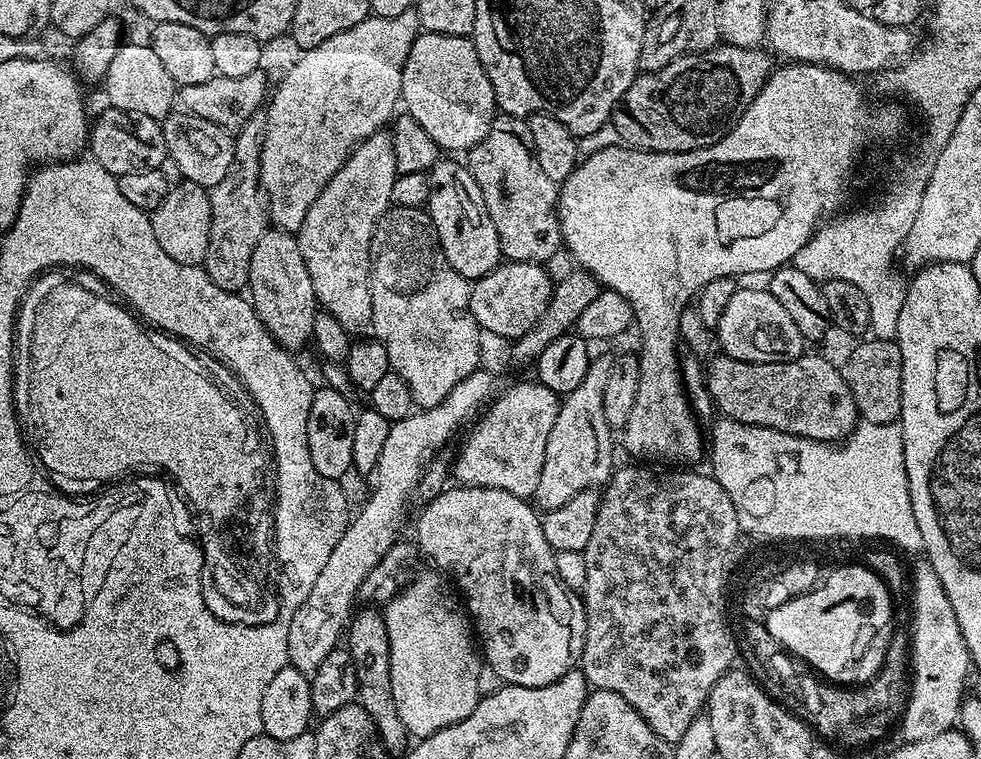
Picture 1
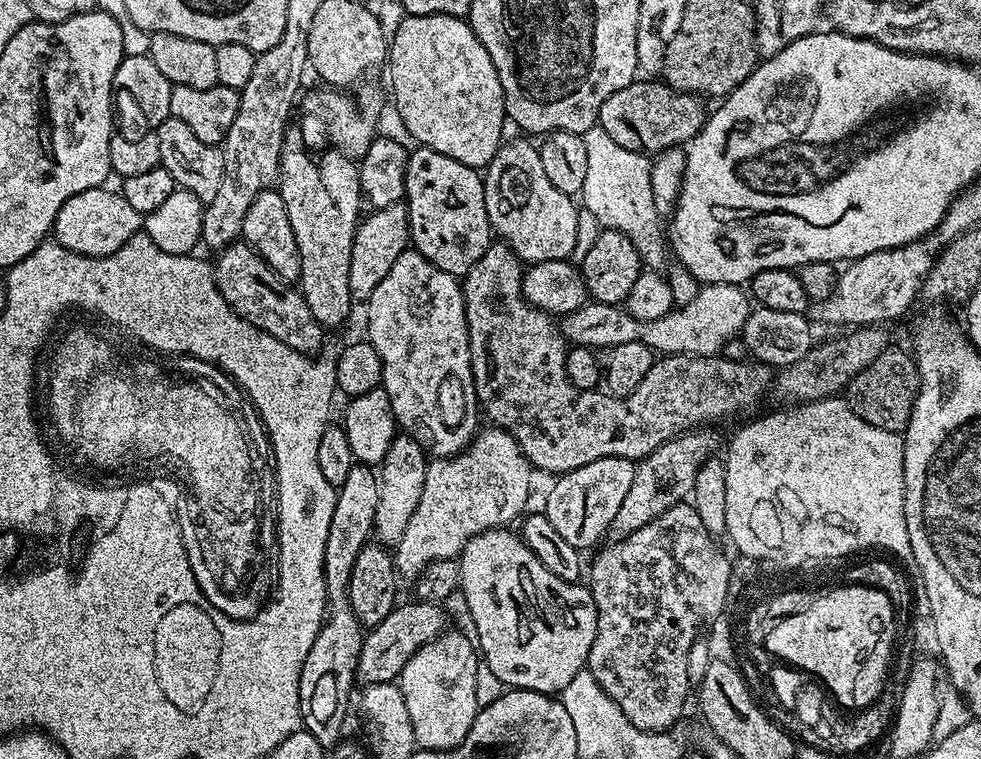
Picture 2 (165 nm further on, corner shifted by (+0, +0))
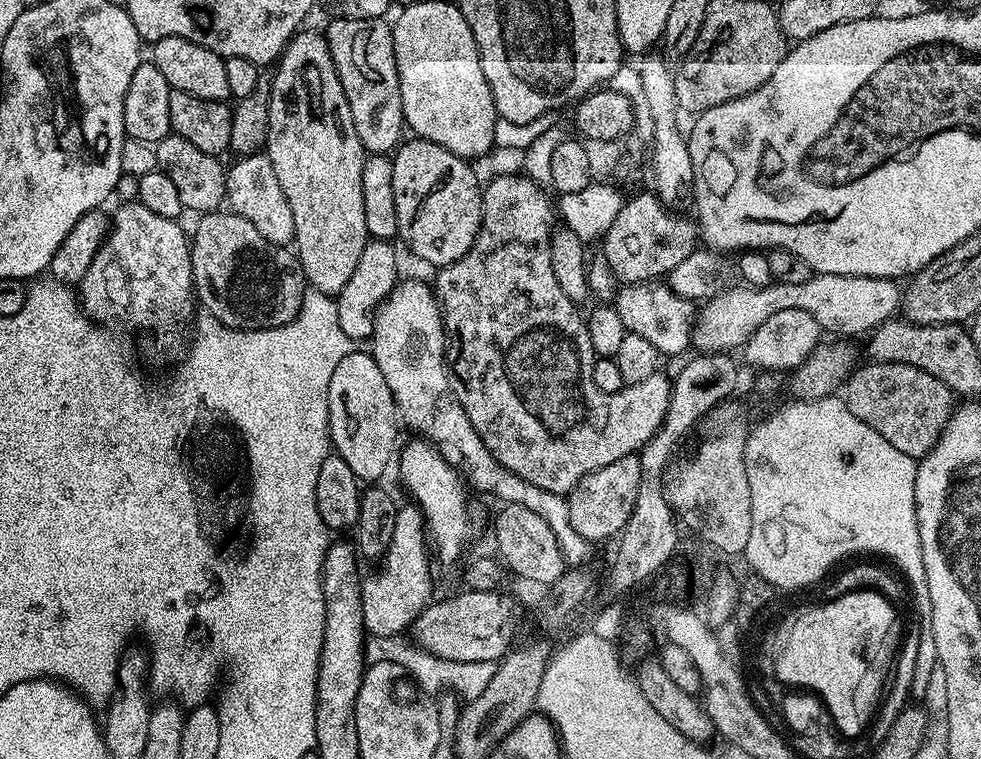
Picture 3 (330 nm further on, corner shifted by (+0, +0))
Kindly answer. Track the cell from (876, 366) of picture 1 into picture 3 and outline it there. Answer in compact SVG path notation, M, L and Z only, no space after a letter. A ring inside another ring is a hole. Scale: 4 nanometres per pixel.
M861 363L848 377L842 398L854 418L866 422L870 430L878 430L894 450L913 458L924 456L934 447L954 411L954 394L945 384L934 374L905 364Z

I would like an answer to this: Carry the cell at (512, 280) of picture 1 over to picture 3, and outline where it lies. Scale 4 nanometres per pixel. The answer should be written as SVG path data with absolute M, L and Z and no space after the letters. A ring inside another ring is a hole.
M654 279L645 280L643 284L621 287L614 297L614 307L622 318L625 329L646 338L646 342L651 342L661 357L683 357L683 352L693 347L692 326L698 315L697 309L693 301L674 294L667 283Z

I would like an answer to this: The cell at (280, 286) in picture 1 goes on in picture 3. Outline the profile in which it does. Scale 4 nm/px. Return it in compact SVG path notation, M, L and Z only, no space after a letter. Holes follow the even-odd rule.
M266 154L240 156L237 164L227 169L225 182L226 204L231 211L238 213L246 222L251 222L266 238L266 242L274 242L285 246L296 239L294 213L290 210L290 202L286 202L286 194L282 194L282 186L274 175L274 166Z

